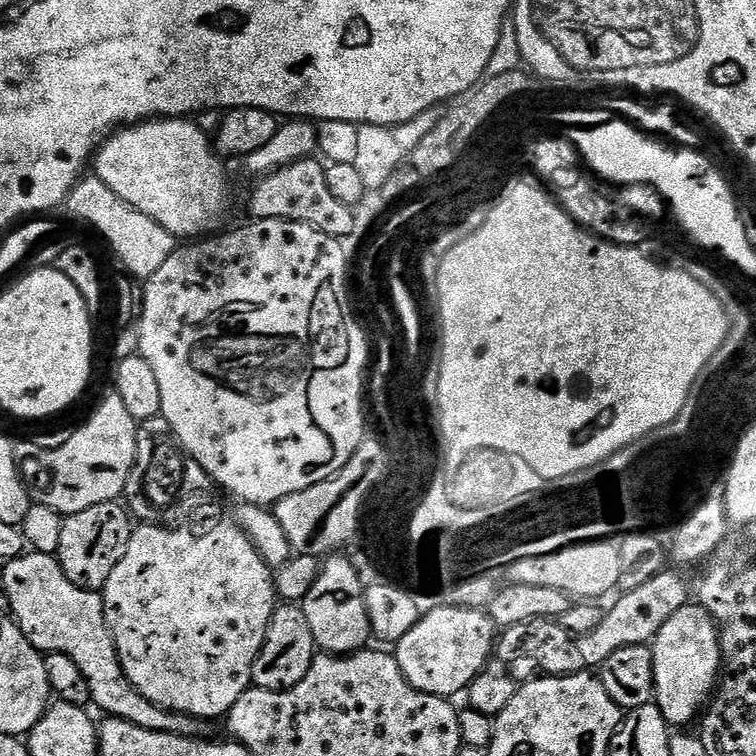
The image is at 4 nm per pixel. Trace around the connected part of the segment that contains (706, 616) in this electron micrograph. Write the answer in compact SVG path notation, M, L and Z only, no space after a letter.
M699 602L683 604L678 614L671 616L658 630L656 639L651 641L652 657L654 658L654 702L662 710L669 726L688 724L709 703L718 677L722 672L722 657L720 654L720 634L716 622L708 610Z

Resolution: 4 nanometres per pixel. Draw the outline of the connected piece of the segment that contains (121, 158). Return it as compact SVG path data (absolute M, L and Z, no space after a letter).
M153 118L133 124L109 136L94 156L95 179L101 180L106 187L114 190L114 194L118 194L118 198L161 224L171 236L177 238L199 237L204 223L214 219L228 204L225 161L218 155L210 136L192 122L188 118Z

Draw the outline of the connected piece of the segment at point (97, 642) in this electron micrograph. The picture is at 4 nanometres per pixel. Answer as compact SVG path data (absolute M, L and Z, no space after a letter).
M35 550L25 551L23 556L15 556L3 565L4 584L2 590L8 596L8 608L26 638L41 653L65 652L74 662L78 662L78 670L88 683L88 695L91 703L97 704L108 716L120 716L132 724L140 724L143 728L153 728L159 732L175 732L177 735L195 737L201 721L195 716L187 716L183 712L172 712L156 707L144 699L141 692L126 678L116 653L116 643L112 631L108 629L106 614L104 613L104 598L99 591L91 588L79 588L74 582L66 578L59 559L55 555Z

